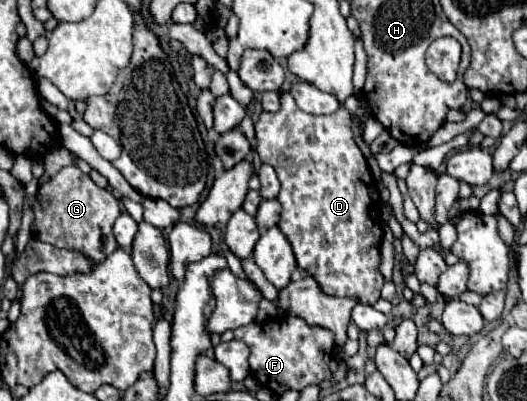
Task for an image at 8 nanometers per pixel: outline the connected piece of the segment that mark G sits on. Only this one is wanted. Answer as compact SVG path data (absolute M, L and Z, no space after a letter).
M66 166L48 182L40 184L34 214L36 218L32 224L32 236L56 248L80 250L96 264L104 262L118 248L112 226L120 214L120 204L108 190L98 188L78 166Z

